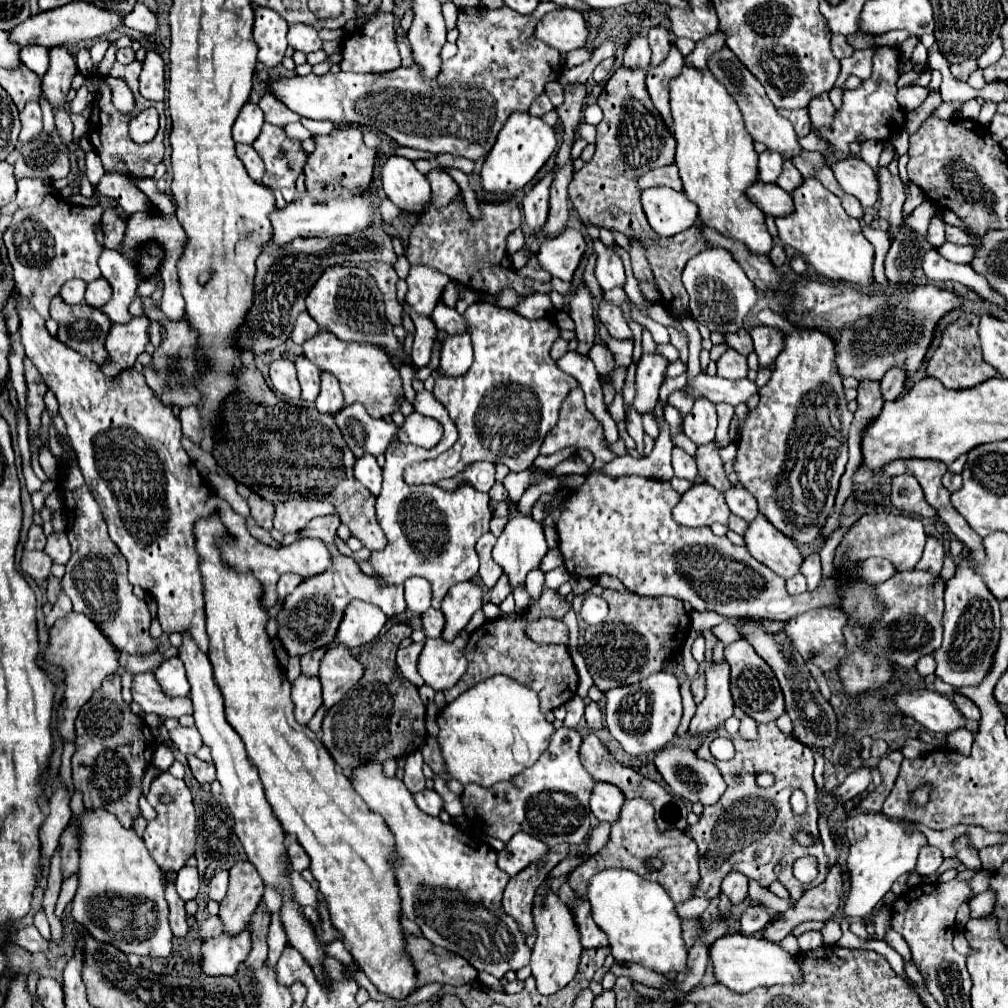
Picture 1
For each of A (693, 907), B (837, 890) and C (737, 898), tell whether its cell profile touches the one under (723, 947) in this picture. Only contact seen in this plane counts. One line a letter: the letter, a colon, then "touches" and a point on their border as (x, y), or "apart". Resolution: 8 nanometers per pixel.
A: apart
B: touches (767, 938)
C: apart

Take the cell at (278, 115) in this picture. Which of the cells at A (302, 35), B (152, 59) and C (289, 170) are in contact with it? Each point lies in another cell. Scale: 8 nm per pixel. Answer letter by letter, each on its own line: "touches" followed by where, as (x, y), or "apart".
A: apart
B: apart
C: touches (274, 123)

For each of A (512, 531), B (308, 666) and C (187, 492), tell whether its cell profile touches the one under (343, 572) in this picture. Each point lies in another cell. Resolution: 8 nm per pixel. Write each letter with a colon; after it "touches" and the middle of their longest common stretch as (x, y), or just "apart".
A: apart
B: touches (314, 650)
C: touches (328, 550)

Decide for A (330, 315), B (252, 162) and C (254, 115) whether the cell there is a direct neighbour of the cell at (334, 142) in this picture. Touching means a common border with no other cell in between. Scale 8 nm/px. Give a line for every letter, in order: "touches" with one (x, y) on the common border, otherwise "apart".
A: apart
B: apart
C: apart

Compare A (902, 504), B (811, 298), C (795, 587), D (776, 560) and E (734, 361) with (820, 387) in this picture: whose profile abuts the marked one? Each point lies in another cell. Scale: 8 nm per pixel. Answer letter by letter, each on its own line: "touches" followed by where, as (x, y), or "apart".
A: apart
B: touches (832, 342)
C: apart
D: touches (779, 529)
E: apart

